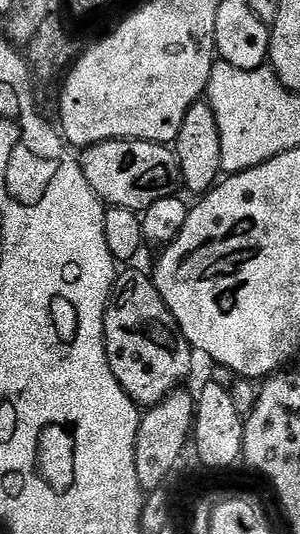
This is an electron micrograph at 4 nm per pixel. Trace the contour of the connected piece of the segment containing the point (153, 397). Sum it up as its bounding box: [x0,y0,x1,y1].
[106,271,192,406]

